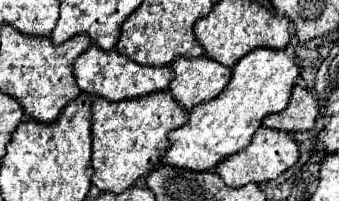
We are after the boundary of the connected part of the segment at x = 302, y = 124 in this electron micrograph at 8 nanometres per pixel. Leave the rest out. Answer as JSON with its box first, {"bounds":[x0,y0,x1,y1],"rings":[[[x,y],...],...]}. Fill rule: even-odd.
{"bounds":[262,86,320,132],"rings":[[[296,86],[292,90],[290,104],[282,112],[266,116],[262,124],[266,128],[276,128],[284,132],[312,130],[318,114],[320,114],[320,108],[318,108],[318,102],[312,98],[312,94],[306,88]]]}

